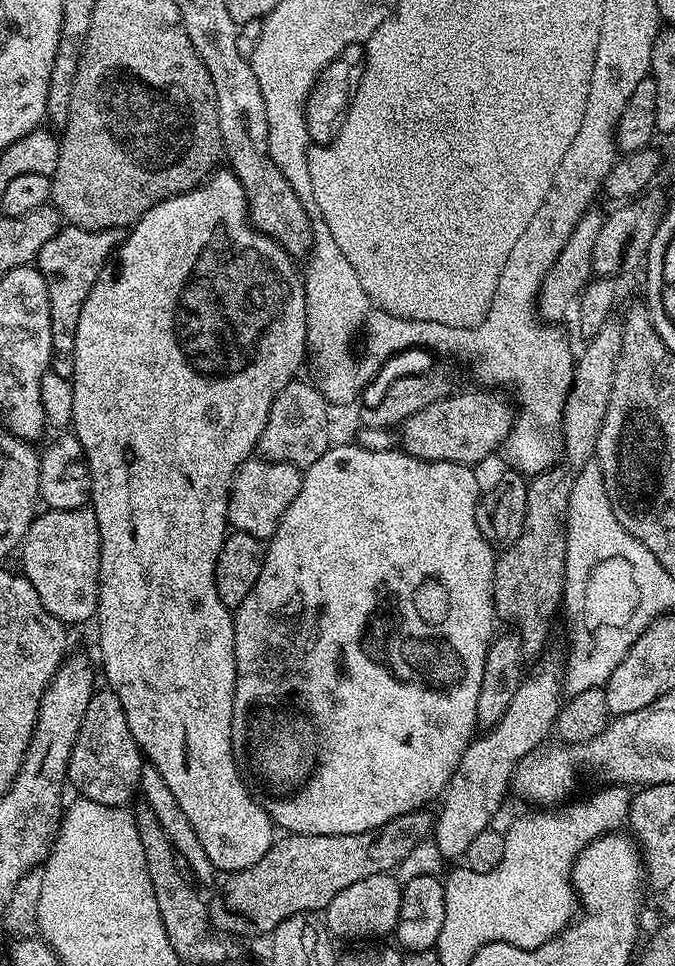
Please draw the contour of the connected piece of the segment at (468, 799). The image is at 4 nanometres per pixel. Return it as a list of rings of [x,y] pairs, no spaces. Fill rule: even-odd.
[[[543,660],[539,661],[541,664],[529,676],[527,673],[521,679],[518,690],[514,698],[510,698],[510,706],[506,706],[506,714],[502,714],[500,721],[483,734],[477,735],[472,743],[466,746],[450,782],[443,790],[442,799],[439,801],[440,813],[437,811],[434,816],[434,839],[445,861],[459,861],[466,854],[466,850],[470,850],[475,836],[482,834],[482,830],[493,827],[492,819],[495,818],[504,795],[509,795],[512,775],[518,762],[522,762],[522,758],[526,758],[530,750],[545,743],[553,735],[556,716],[560,713],[562,703],[562,668],[559,663],[555,664],[552,660]]]

